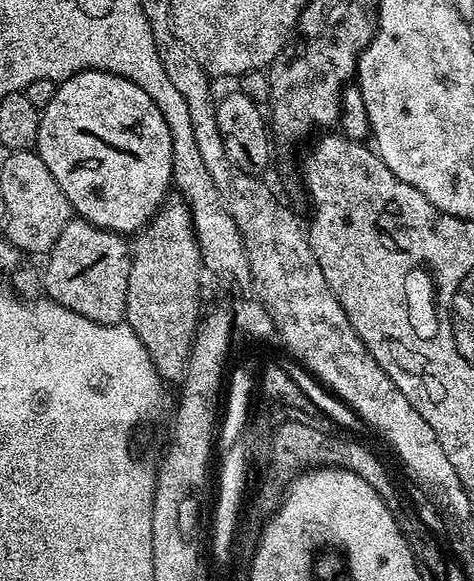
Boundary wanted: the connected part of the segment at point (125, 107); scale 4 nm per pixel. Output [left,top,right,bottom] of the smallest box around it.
[36,70,172,236]

